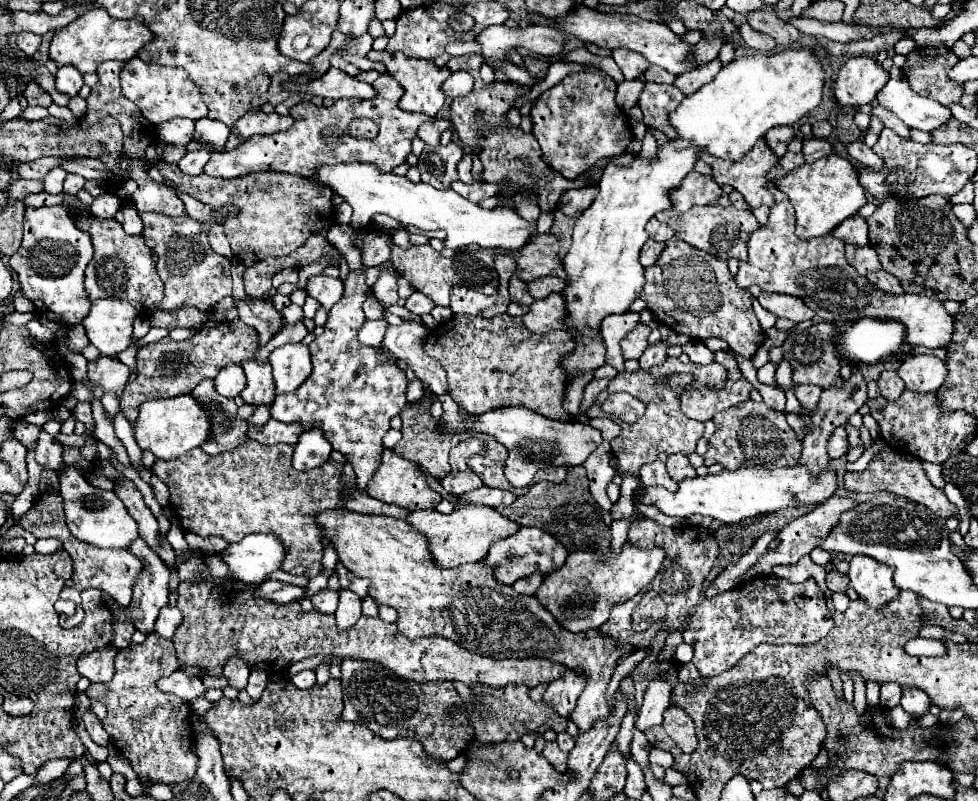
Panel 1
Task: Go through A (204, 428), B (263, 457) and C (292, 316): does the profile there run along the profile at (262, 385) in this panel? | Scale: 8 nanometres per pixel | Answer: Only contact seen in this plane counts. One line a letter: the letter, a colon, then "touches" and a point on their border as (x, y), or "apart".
A: apart
B: apart
C: apart

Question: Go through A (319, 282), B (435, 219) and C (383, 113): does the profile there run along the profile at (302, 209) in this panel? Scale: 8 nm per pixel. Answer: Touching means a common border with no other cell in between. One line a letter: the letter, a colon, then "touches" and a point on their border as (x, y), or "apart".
A: apart
B: touches (320, 185)
C: touches (255, 172)

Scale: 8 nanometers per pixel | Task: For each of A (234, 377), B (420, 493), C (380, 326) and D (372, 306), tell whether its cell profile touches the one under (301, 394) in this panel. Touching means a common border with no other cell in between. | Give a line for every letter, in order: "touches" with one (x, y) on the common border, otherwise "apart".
A: apart
B: touches (375, 471)
C: touches (362, 342)
D: touches (363, 309)

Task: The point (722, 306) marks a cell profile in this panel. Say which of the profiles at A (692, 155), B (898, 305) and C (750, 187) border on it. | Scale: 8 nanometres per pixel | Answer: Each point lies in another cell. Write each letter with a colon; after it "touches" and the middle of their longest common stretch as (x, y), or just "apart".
A: touches (644, 282)
B: touches (737, 285)
C: apart

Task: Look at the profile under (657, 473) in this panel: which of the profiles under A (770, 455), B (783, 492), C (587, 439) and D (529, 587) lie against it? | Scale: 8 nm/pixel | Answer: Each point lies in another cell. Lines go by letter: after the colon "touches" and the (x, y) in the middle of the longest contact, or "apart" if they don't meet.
A: apart
B: touches (661, 486)
C: apart
D: apart

